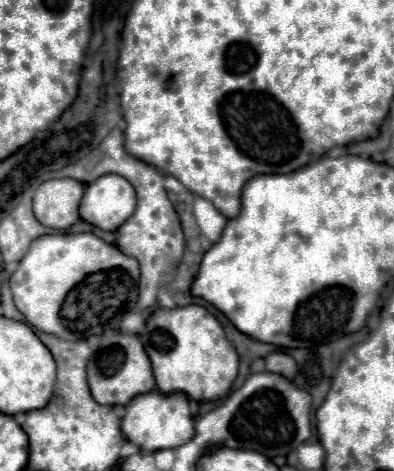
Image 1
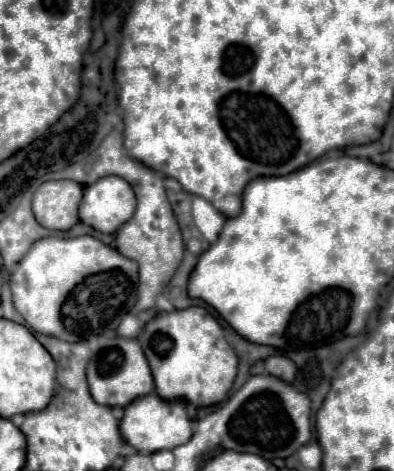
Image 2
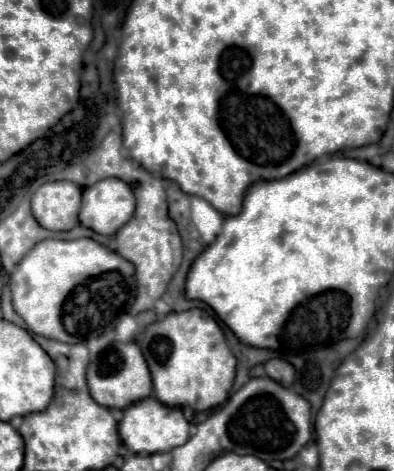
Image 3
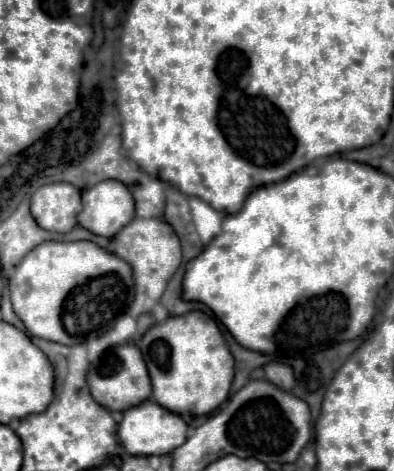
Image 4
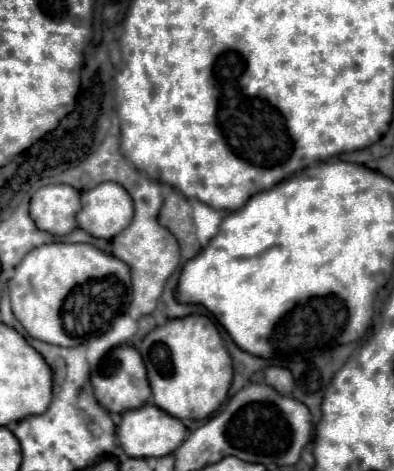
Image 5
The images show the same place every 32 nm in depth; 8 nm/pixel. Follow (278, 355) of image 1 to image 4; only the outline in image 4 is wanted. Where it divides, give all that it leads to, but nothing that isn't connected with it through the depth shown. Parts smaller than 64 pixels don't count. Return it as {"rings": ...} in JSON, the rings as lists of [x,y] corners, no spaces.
{"rings":[[[270,362],[270,364],[264,366],[264,372],[266,372],[266,380],[270,384],[276,384],[276,388],[280,388],[284,392],[292,390],[292,386],[294,386],[294,374],[292,374],[290,366]]]}

